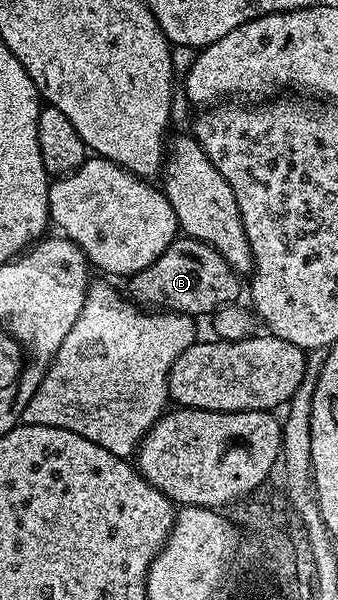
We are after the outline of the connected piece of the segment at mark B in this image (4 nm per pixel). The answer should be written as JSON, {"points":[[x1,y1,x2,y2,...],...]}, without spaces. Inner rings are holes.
{"points":[[178,237,146,269,142,269,127,280,127,294,137,304,148,309,176,311,179,315,193,317,211,316,223,307,235,304,240,295,241,276,210,245,197,239]]}

